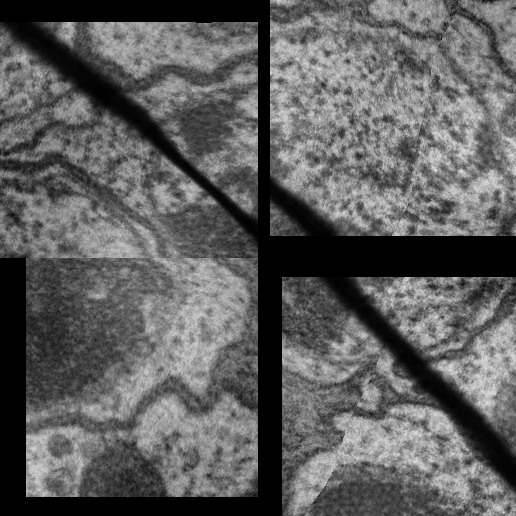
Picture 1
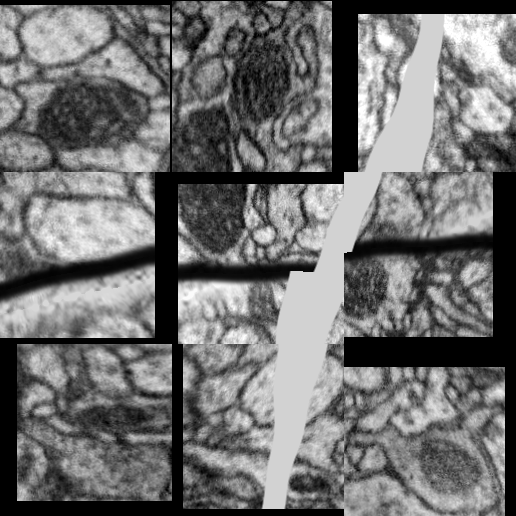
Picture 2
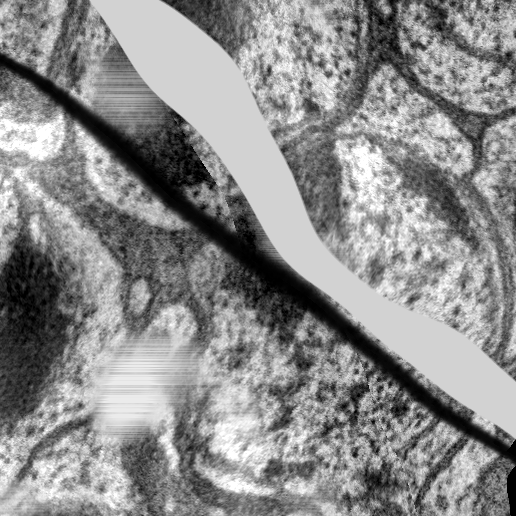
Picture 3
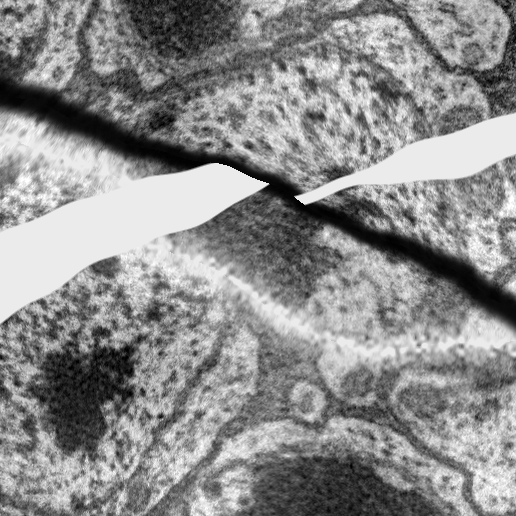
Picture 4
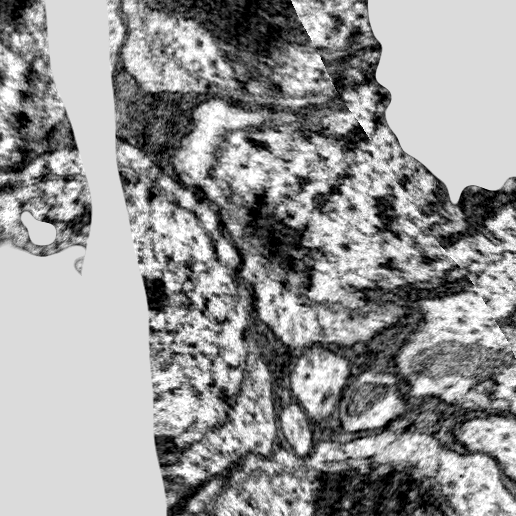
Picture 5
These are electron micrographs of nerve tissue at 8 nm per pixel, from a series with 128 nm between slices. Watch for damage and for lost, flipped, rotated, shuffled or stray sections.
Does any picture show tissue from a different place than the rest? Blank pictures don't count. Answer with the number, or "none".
2

